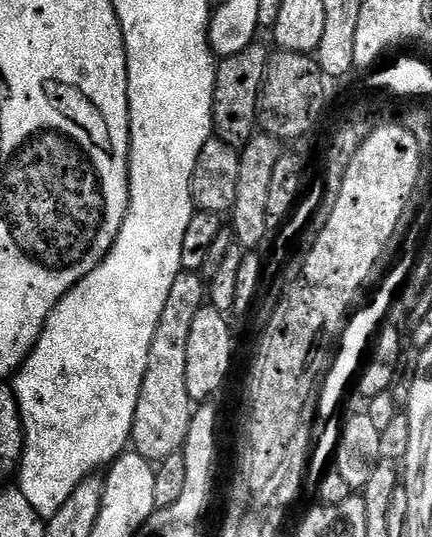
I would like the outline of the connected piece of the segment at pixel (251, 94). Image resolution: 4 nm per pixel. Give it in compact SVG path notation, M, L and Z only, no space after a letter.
M254 42L247 50L239 50L239 54L224 57L218 63L213 91L213 130L216 139L227 142L227 146L243 149L258 131L261 85L270 59L271 52L261 42Z

